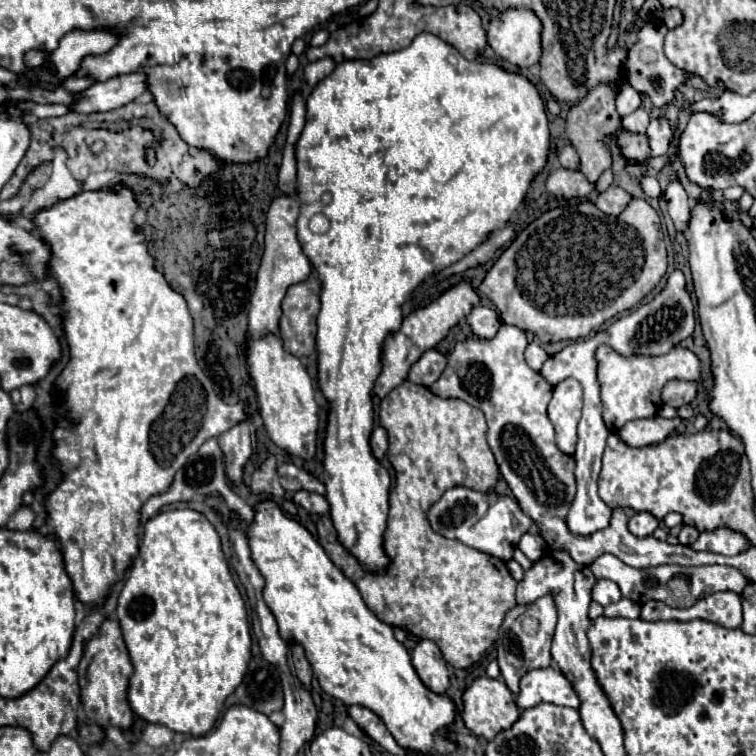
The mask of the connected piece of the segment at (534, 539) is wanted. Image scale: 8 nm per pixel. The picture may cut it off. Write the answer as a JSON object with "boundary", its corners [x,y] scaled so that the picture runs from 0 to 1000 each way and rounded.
{"boundary":[[[694,705],[687,716],[687,726],[702,739],[702,742],[713,742],[713,737],[718,737],[721,731],[721,716],[716,708],[705,708],[705,705]]]}

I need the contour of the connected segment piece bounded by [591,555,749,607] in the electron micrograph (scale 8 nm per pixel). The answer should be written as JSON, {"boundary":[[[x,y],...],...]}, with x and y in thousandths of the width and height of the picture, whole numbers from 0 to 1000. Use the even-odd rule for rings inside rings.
{"boundary":[[[795,734],[782,745],[782,755],[790,766],[808,766],[819,774],[827,792],[835,792],[840,798],[851,795],[877,795],[885,803],[914,803],[919,795],[951,784],[951,782],[970,782],[983,784],[983,779],[991,774],[988,763],[978,758],[972,750],[956,750],[956,747],[927,747],[927,750],[898,750],[898,747],[872,747],[858,753],[837,753],[819,742],[813,734]]]}

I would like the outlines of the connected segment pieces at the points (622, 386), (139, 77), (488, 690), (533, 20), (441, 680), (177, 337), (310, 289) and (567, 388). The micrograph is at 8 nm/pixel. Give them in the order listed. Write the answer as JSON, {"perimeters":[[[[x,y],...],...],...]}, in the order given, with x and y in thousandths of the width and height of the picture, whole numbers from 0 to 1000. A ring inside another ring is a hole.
{"perimeters":[[[[795,456],[787,464],[790,475],[790,499],[795,509],[795,533],[798,533],[798,557],[808,570],[821,567],[835,554],[866,552],[874,538],[874,515],[888,501],[922,504],[925,501],[925,475],[906,459],[893,456],[888,467],[869,472],[824,472],[811,462]]],[[[179,94],[168,99],[155,99],[136,110],[126,110],[115,120],[107,120],[104,131],[97,136],[97,147],[102,149],[147,147],[179,134],[184,126],[194,120],[197,120],[194,97]]],[[[649,896],[628,898],[620,906],[620,911],[612,917],[612,927],[615,927],[615,933],[612,933],[612,954],[615,954],[615,959],[631,975],[636,975],[642,980],[649,980],[649,975],[655,975],[665,964],[676,964],[676,959],[689,948],[689,938],[681,933],[679,917],[660,898],[649,898]]],[[[673,9],[668,15],[663,15],[657,22],[652,22],[644,36],[644,57],[649,60],[649,65],[668,81],[684,86],[684,89],[702,89],[708,81],[713,81],[716,75],[716,41],[718,41],[718,30],[713,28],[713,22],[708,22],[705,12],[697,9]]],[[[554,848],[544,864],[546,882],[554,898],[575,917],[589,917],[594,909],[591,877],[573,848]]],[[[152,247],[149,253],[107,253],[104,258],[86,263],[86,266],[78,266],[65,276],[54,276],[46,287],[49,308],[67,327],[67,345],[65,345],[62,361],[70,369],[75,369],[78,380],[86,388],[83,390],[86,393],[83,396],[83,409],[86,409],[83,433],[86,433],[86,446],[91,451],[91,462],[94,462],[94,478],[89,480],[81,499],[75,501],[78,515],[86,525],[94,557],[83,557],[83,560],[75,562],[75,567],[73,567],[73,594],[70,594],[73,604],[81,610],[81,618],[89,626],[89,631],[62,657],[62,679],[65,679],[65,692],[73,697],[75,710],[81,716],[81,726],[83,726],[83,737],[86,737],[86,753],[89,753],[89,758],[97,769],[99,790],[110,798],[134,798],[139,792],[139,787],[147,782],[149,771],[165,763],[165,755],[171,753],[176,737],[181,734],[184,673],[197,660],[197,655],[216,652],[226,642],[229,628],[245,615],[245,607],[253,604],[274,581],[290,578],[292,573],[306,567],[306,562],[313,562],[316,557],[321,557],[321,552],[327,552],[327,546],[321,546],[321,536],[316,536],[316,533],[300,536],[292,528],[287,528],[287,522],[279,512],[279,501],[266,491],[266,485],[258,475],[255,422],[250,417],[247,401],[234,385],[229,385],[218,374],[216,364],[205,358],[202,343],[197,340],[194,327],[192,327],[192,313],[181,306],[181,298],[179,298],[181,276],[184,274],[181,274],[173,253],[165,250],[165,247]]],[[[414,358],[401,374],[385,377],[374,396],[374,417],[369,425],[372,448],[377,462],[390,470],[417,467],[417,440],[419,440],[419,414],[422,414],[422,369]]],[[[747,501],[731,515],[731,528],[726,530],[724,546],[734,565],[734,586],[750,602],[761,599],[769,538],[771,538],[771,517],[766,504]]]]}

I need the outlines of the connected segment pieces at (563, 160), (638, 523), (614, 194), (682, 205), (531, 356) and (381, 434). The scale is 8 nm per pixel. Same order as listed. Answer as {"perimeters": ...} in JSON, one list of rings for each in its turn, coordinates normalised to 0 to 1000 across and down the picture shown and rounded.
{"perimeters":[[[[755,192],[745,194],[742,202],[739,202],[739,216],[742,216],[742,221],[747,221],[747,224],[763,226],[763,224],[766,224],[766,205],[763,205],[763,200],[761,200]]],[[[840,679],[835,687],[832,687],[832,702],[840,708],[840,710],[858,710],[866,700],[869,700],[869,687],[858,679]]],[[[808,245],[800,255],[795,255],[795,258],[787,263],[787,271],[790,271],[790,276],[795,276],[798,282],[816,287],[816,284],[829,274],[832,266],[835,266],[835,258],[832,258],[829,253],[824,253],[821,247]]],[[[888,239],[882,253],[880,253],[880,263],[882,263],[882,274],[885,274],[885,284],[893,295],[896,308],[909,308],[909,292],[914,290],[914,276],[911,276],[911,266],[909,266],[909,255],[901,247],[898,239]]],[[[700,454],[697,464],[694,464],[694,475],[697,475],[697,480],[700,480],[702,488],[713,491],[713,488],[718,485],[718,480],[724,478],[724,472],[726,472],[726,470],[721,467],[721,462],[718,462],[716,456],[710,456],[710,454]]],[[[496,565],[491,575],[491,597],[499,607],[504,607],[512,599],[512,570],[507,565]]]]}

